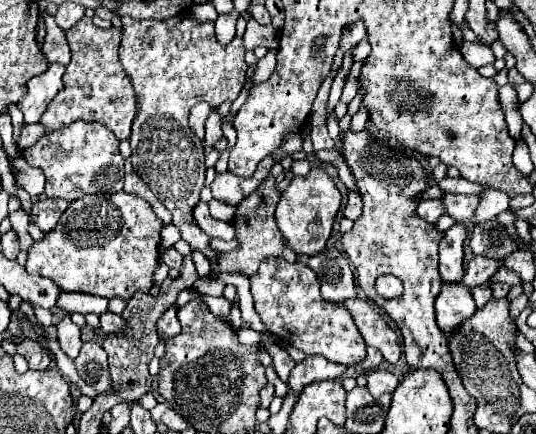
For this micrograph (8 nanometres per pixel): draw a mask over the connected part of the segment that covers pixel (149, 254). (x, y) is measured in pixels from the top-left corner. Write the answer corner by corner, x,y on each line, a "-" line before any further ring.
123,191
115,195
85,195
83,199
73,201
67,207
55,231
47,233
43,241
31,245
25,269
31,275
53,279
53,283
59,285
61,291
79,291
107,299
119,297
123,301
129,301
135,291
149,293
149,289
153,287
153,273
159,265
161,227
163,221
155,215
153,207
137,195
129,195

